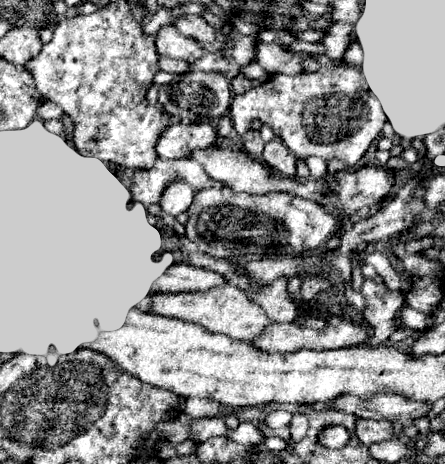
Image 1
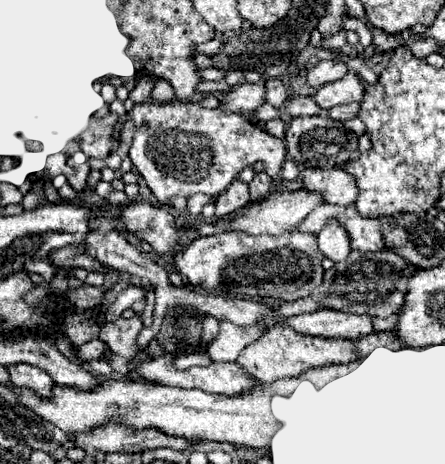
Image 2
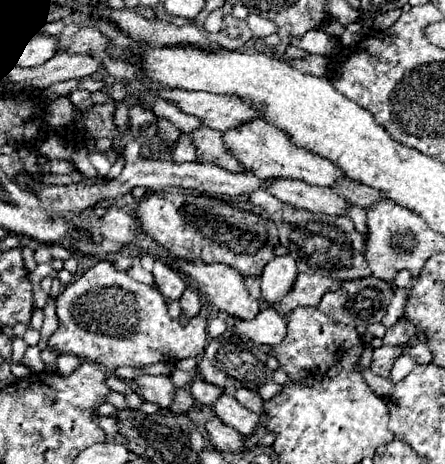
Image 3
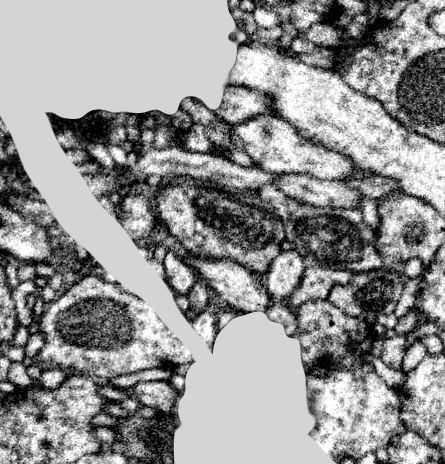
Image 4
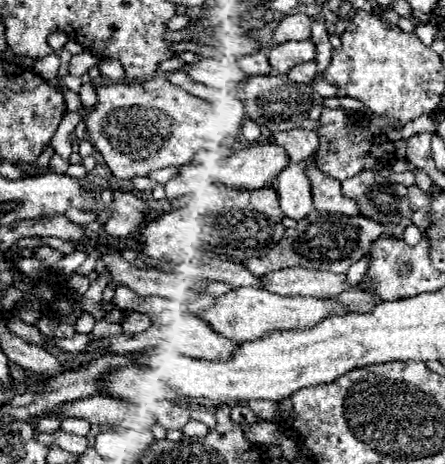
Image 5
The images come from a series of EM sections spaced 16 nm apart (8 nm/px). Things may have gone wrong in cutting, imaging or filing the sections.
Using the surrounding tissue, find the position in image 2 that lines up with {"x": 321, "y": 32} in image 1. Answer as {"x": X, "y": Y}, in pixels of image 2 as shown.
{"x": 199, "y": 70}

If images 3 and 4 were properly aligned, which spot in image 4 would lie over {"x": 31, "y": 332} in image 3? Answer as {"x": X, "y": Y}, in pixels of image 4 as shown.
{"x": 16, "y": 349}

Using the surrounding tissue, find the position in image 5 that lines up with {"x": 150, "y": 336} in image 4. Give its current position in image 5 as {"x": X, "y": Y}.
{"x": 189, "y": 129}

